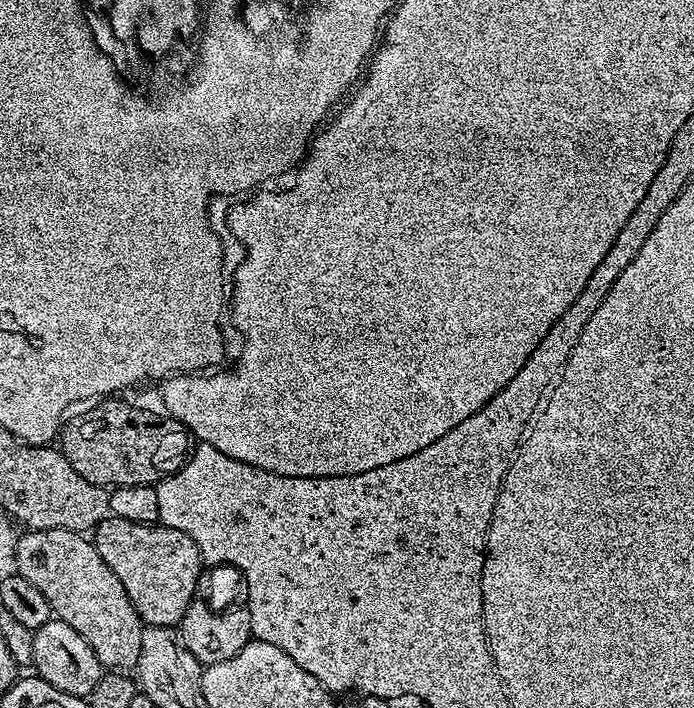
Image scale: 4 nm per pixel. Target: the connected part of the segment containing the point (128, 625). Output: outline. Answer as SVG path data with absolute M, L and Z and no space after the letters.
M55 528L44 531L25 531L18 540L15 552L15 573L37 586L42 596L49 602L53 615L68 626L73 626L82 635L91 649L94 650L101 667L108 670L128 672L139 665L141 656L142 634L144 623L134 610L126 588L110 566L98 554L95 543L83 533Z

